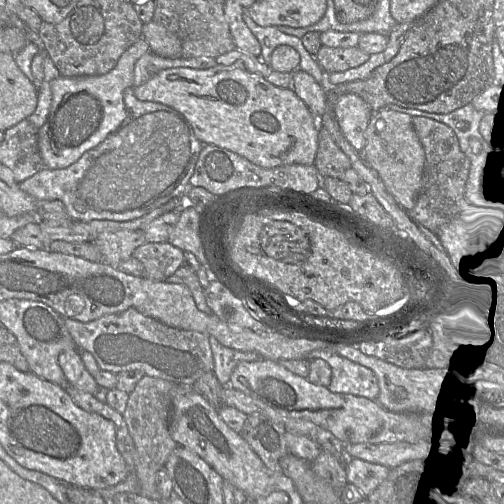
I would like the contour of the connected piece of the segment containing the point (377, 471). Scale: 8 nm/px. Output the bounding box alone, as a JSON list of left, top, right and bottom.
[346,458,390,497]

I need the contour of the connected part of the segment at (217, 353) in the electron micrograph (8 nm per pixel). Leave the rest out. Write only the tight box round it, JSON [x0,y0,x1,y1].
[209,336,263,386]

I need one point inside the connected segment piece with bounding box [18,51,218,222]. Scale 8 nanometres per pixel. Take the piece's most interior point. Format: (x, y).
(149, 159)

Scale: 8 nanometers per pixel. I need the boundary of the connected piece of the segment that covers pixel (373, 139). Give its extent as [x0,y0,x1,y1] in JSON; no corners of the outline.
[363,109,425,211]

